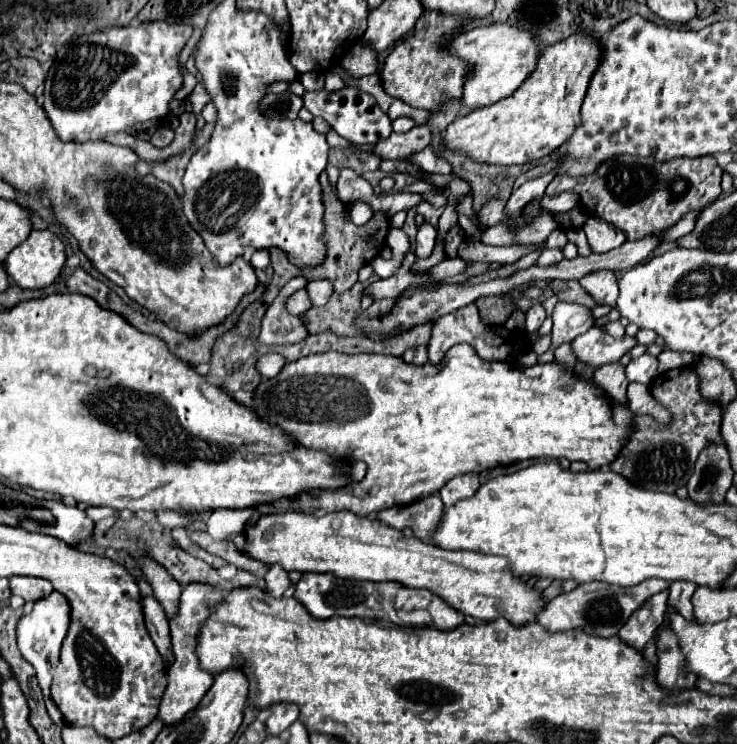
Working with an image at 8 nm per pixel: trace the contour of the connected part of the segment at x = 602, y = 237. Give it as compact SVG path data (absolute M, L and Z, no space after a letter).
M590 217L582 229L584 229L594 253L604 253L604 251L616 249L626 241L626 235L622 231L618 231L616 227L608 225L596 217Z

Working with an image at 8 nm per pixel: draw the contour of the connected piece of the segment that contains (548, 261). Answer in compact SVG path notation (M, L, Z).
M549 249L544 251L544 255L540 255L538 265L554 265L564 259L564 254L560 249Z

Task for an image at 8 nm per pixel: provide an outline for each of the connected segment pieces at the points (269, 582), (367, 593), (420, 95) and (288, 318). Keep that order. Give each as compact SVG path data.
M270 567L264 581L266 581L268 595L272 595L272 597L280 597L290 587L288 573L282 567Z
M302 573L302 579L296 585L296 599L304 603L310 615L316 619L328 619L334 615L340 617L364 617L364 619L390 619L394 621L394 613L400 611L416 611L424 609L432 617L434 629L456 629L464 623L464 613L456 611L454 607L448 607L444 599L436 599L432 591L412 591L410 587L400 587L400 583L368 583L368 581L356 581L356 579L336 579L336 575L314 575L314 573Z
M424 11L414 27L414 35L398 43L394 51L386 57L386 65L382 69L384 91L396 99L402 99L410 107L426 111L436 109L444 97L460 99L466 63L462 63L458 57L452 57L448 51L440 51L442 39L452 35L460 27L462 23L454 15L438 15L434 11Z
M296 277L292 279L276 297L276 301L270 305L270 309L266 311L264 319L262 319L262 329L260 329L260 337L258 341L264 345L292 345L298 343L300 339L308 337L308 329L298 321L298 317L290 315L284 309L284 299L290 297L296 289L304 289L306 287L306 279Z

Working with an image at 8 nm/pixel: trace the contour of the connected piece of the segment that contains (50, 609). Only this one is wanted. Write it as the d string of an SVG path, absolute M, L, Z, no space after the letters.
M52 591L44 599L34 601L32 611L28 615L24 615L20 619L20 623L18 623L18 649L20 649L22 657L36 669L36 677L38 677L38 683L40 683L44 699L46 699L48 715L54 719L54 723L58 727L64 727L66 723L64 723L58 707L50 699L50 683L52 683L52 675L54 675L56 665L58 665L62 641L64 641L64 637L68 633L68 625L70 625L70 605L68 605L66 597L60 595L58 591Z

